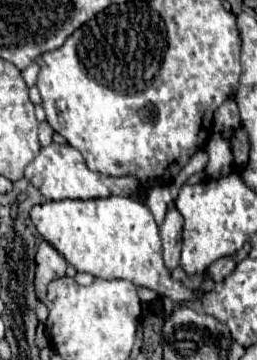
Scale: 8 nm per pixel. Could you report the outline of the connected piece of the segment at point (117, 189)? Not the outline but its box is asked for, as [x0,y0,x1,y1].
[26,144,138,200]

